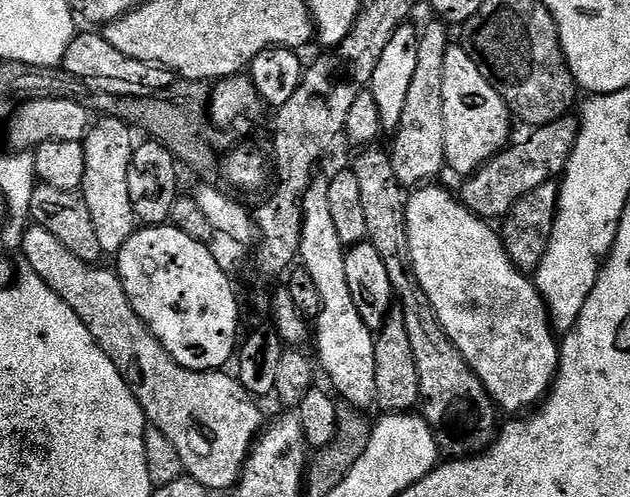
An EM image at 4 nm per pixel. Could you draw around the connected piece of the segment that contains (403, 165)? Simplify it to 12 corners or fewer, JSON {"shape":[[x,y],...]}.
{"shape":[[450,31],[417,39],[389,160],[396,185],[429,184],[445,166],[441,72]]}

